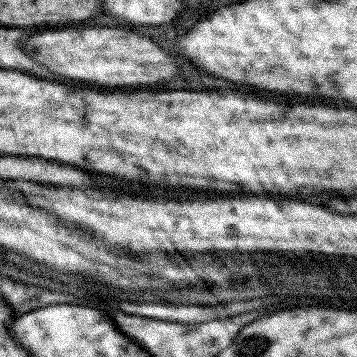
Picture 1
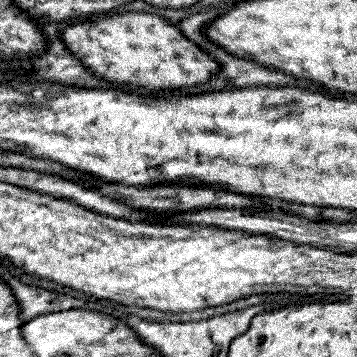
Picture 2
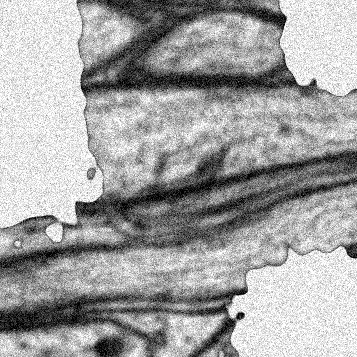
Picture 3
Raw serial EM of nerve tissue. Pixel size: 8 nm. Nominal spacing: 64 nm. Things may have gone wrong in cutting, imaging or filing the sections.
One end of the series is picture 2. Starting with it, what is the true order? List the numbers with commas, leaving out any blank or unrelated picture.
2, 3, 1

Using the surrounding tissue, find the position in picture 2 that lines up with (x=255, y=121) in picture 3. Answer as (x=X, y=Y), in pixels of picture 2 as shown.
(x=117, y=128)

